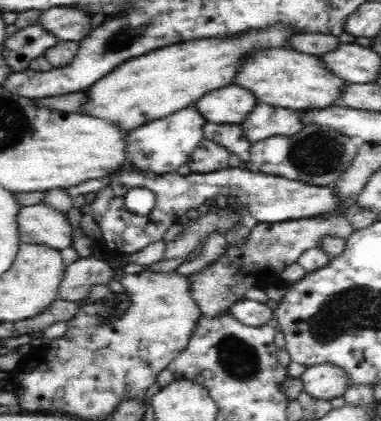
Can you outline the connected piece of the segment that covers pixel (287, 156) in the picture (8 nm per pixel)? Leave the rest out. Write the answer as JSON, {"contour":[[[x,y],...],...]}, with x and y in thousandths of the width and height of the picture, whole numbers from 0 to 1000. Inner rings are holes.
{"contour":[[[806,297],[777,321],[717,321],[656,349],[656,399],[711,418],[793,430],[811,439],[869,439],[929,397],[940,344],[919,321],[890,316],[864,299]]]}

